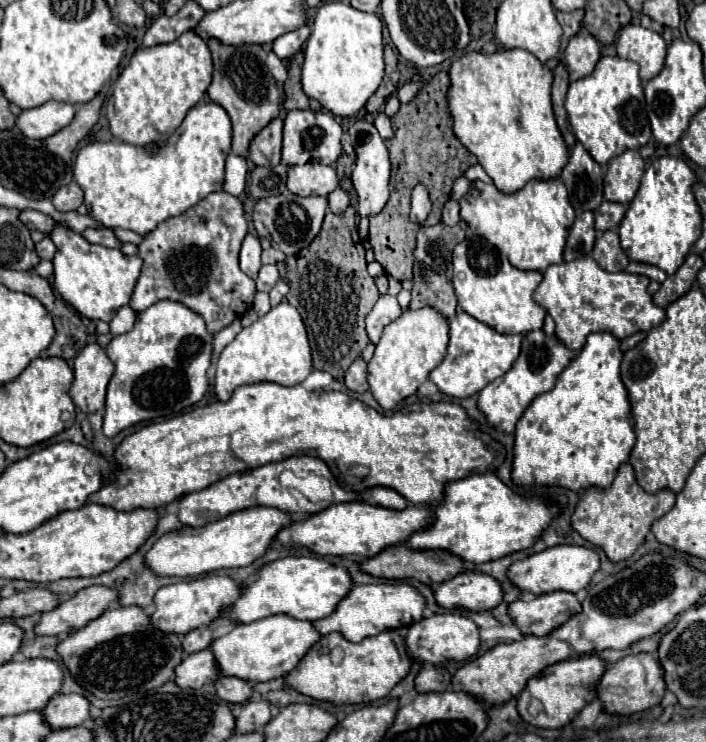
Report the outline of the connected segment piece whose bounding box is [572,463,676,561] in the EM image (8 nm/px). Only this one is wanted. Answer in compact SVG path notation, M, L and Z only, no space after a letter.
M622 463L608 489L590 487L582 493L582 497L576 505L576 511L572 515L572 527L586 541L602 547L606 551L606 555L610 557L610 561L624 561L644 541L652 523L672 509L674 501L676 501L676 493L670 489L662 489L658 493L646 493L638 485L632 465Z

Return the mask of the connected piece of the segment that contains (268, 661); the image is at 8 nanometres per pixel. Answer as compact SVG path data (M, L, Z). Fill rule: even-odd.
M280 613L248 625L236 625L228 635L212 643L212 651L216 653L216 661L220 661L222 675L232 675L258 683L286 677L292 669L296 669L308 649L320 641L320 637L322 635L312 621L300 621Z

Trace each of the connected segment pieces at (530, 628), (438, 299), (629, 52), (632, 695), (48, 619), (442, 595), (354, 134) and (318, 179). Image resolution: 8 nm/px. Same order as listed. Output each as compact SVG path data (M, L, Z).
M554 591L546 595L533 595L523 592L520 601L514 601L508 609L512 619L524 635L544 637L552 629L560 627L572 615L580 613L582 605L574 593Z
M460 221L454 227L438 223L434 227L420 227L418 229L418 243L416 243L416 263L414 263L414 289L412 289L412 309L420 309L424 305L436 307L444 317L452 317L456 311L456 297L452 287L452 249L466 237L466 223Z
M626 25L616 39L618 57L636 61L640 65L640 79L646 83L660 73L666 57L666 41L660 33L644 29L642 25Z
M638 653L638 655L628 655L608 667L598 685L598 699L602 701L604 711L630 715L658 705L664 697L664 691L666 691L664 667L660 665L658 657L654 653Z
M106 585L86 587L86 589L78 591L76 597L62 601L56 609L44 613L34 631L36 631L36 635L70 635L72 631L78 631L78 629L86 627L90 621L98 619L116 601L118 601L118 591L112 589L112 587L106 587Z
M460 573L450 581L442 583L436 591L438 605L446 609L468 609L468 611L490 611L502 603L502 585L486 573Z
M360 119L360 121L350 123L348 135L350 135L350 139L354 139L354 151L356 151L356 161L354 161L354 169L352 169L352 183L358 193L358 213L360 213L360 217L372 217L372 215L380 213L380 209L386 205L386 201L390 197L388 185L390 185L392 165L390 165L388 149L384 145L384 139L380 137L376 127L368 119Z
M310 161L306 165L292 165L288 169L286 185L294 195L300 197L328 195L338 187L338 175L334 167Z

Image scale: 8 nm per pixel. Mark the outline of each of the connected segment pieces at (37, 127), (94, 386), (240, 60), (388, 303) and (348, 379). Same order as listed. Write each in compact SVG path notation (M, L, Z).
M46 101L40 107L22 111L22 115L18 117L18 129L28 139L46 139L56 131L64 129L66 125L70 125L74 115L76 107L72 103Z
M98 343L86 345L78 353L78 357L74 359L74 383L70 397L80 411L94 413L104 409L106 387L112 373L114 365Z
M218 39L206 41L214 57L214 77L208 97L218 103L232 121L232 151L248 157L248 141L264 129L280 113L280 91L266 67L266 51L262 45L224 45Z
M388 293L386 295L380 295L380 299L374 305L374 309L366 317L366 331L368 331L370 341L376 343L380 339L382 329L388 323L392 323L396 317L400 317L400 313L402 313L402 309L400 309L396 297L392 297Z
M358 357L358 359L350 365L348 373L344 375L344 383L346 383L346 387L348 387L350 391L356 391L356 393L364 393L364 391L368 391L366 363L364 363L362 357Z

